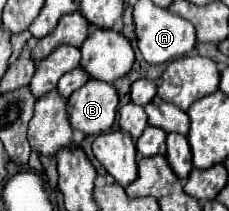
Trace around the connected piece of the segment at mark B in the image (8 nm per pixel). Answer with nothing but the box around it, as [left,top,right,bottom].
[67,81,119,135]

